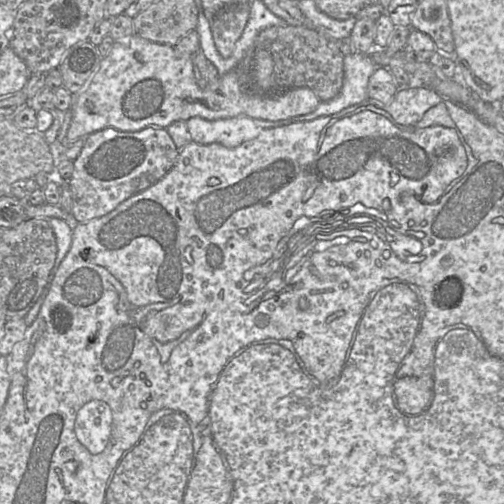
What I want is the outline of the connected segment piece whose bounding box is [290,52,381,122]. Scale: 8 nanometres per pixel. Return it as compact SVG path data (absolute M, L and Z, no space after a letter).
M350 52L343 57L344 78L340 92L328 101L320 101L311 113L290 118L293 122L311 121L337 114L368 98L368 82L378 66L370 53Z

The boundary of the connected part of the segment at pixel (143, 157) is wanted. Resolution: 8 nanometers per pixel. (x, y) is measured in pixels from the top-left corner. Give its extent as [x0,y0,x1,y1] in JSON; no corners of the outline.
[69,127,179,223]

